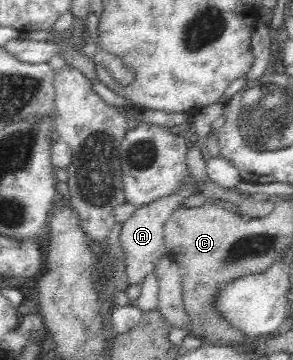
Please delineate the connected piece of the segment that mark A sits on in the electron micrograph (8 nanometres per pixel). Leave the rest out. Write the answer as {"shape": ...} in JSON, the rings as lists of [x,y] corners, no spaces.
{"shape":[[[193,178],[187,179],[185,187],[179,193],[138,207],[132,217],[122,223],[120,243],[123,248],[127,287],[141,285],[147,275],[154,271],[155,263],[159,261],[161,255],[165,254],[165,244],[163,244],[163,225],[165,221],[171,217],[171,213],[175,209],[182,205],[185,199],[197,193],[199,193],[197,183]]]}

